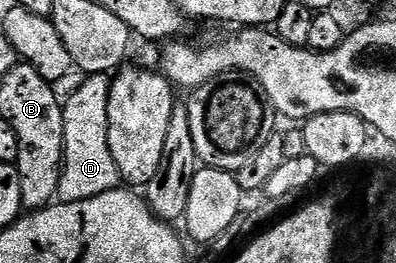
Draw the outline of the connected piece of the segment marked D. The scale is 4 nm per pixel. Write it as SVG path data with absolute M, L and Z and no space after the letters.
M88 74L84 83L63 103L65 141L63 172L59 178L58 198L64 203L85 201L120 186L117 161L109 153L109 93L111 79L106 74Z

